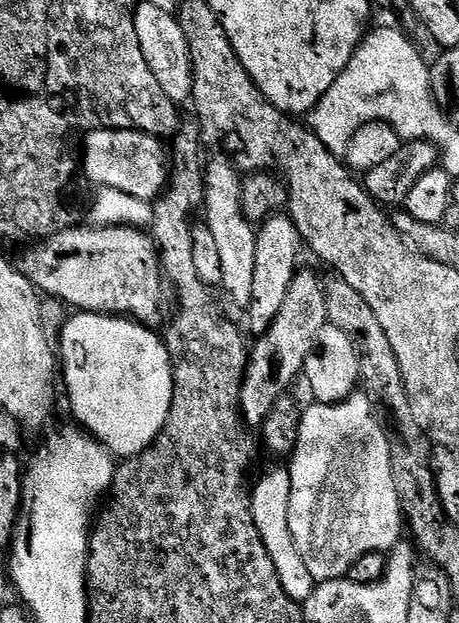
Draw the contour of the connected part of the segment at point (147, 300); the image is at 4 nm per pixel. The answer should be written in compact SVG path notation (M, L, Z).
M79 224L26 249L30 248L23 252L22 259L17 259L16 265L45 297L47 294L50 298L59 298L84 314L129 316L151 328L163 321L164 279L149 233L133 226Z

